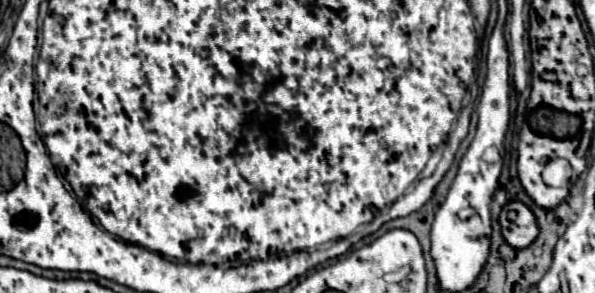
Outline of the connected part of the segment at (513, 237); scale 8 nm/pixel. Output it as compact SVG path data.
M512 201L502 207L500 231L510 247L524 249L538 237L536 217L524 203Z

